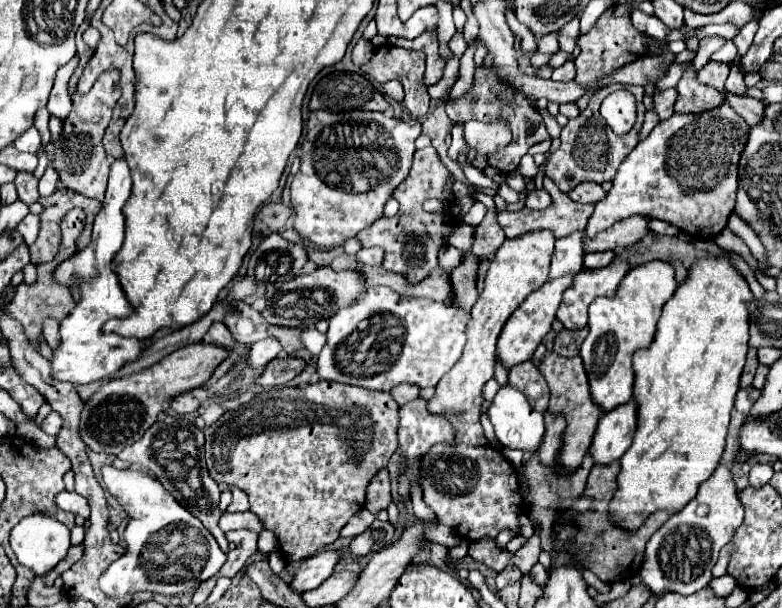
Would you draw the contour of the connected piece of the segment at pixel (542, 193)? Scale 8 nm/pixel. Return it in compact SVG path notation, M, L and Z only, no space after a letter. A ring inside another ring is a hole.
M533 189L525 191L525 205L531 209L545 209L551 203L549 193L545 189Z

